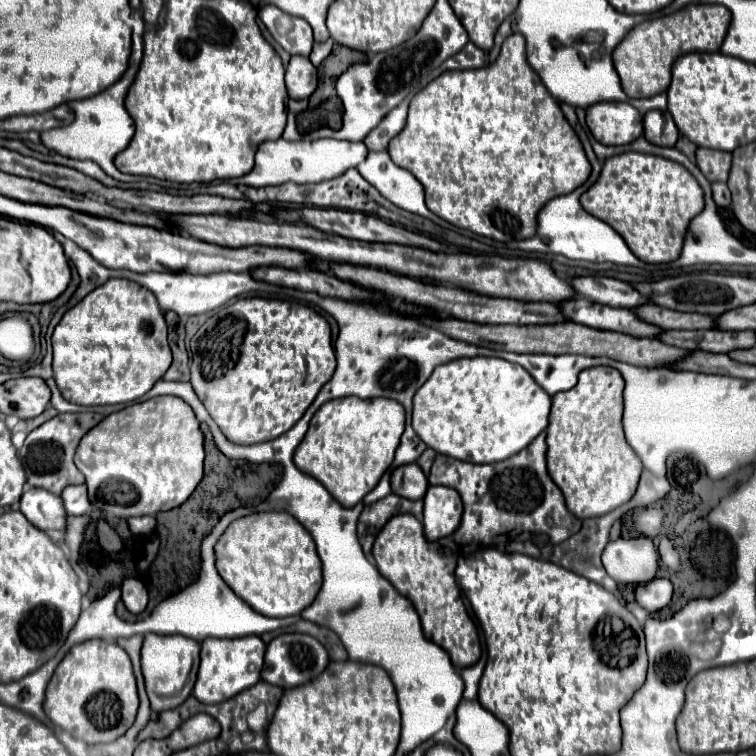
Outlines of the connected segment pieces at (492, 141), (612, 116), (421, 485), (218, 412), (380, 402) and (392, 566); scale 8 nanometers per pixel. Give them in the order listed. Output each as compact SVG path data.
M522 34L506 38L494 64L478 70L444 72L420 90L410 102L406 128L392 138L388 154L396 166L412 172L424 186L426 206L436 216L500 242L536 236L540 208L548 200L576 190L590 176L590 162L580 138L562 114L558 100L544 88L526 60Z
M604 102L588 108L586 124L592 136L606 146L624 146L642 136L644 116L628 102Z
M418 464L398 466L390 476L392 492L408 500L422 500L428 490L428 480Z
M242 298L220 308L192 336L190 350L194 392L222 434L238 444L268 442L288 432L336 368L326 318L286 300Z
M338 398L320 406L310 428L296 448L294 462L304 472L324 484L344 506L356 506L378 484L390 468L394 452L404 432L404 408L390 398Z
M414 514L394 516L394 520L390 520L376 538L372 554L380 574L414 604L424 628L424 636L444 648L456 668L466 668L478 662L482 646L476 624L470 620L456 584L456 556L438 542L428 544L424 538L424 526Z

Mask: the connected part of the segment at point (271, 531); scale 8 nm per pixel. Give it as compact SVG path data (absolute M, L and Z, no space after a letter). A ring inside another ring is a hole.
M254 512L234 520L216 544L216 564L224 582L256 612L272 618L300 614L308 608L322 586L322 562L310 532L288 512Z

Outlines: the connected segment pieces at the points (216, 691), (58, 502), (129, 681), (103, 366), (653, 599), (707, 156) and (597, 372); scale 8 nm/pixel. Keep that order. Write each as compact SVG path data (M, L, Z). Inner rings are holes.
M244 636L232 640L208 638L202 642L202 662L198 670L198 680L194 686L194 696L204 704L218 704L230 700L232 696L240 694L242 690L252 688L260 682L260 670L264 666L264 652L266 644L260 636ZM248 664L256 664L254 672L248 672Z
M30 488L20 498L22 514L40 530L66 530L66 510L60 496L44 490Z
M88 640L76 644L58 664L48 688L44 710L62 730L86 744L114 742L136 720L138 712L136 678L128 654L114 642Z
M112 278L70 308L54 328L54 380L68 402L82 406L138 400L172 362L166 334L156 296L132 280Z
M656 578L652 584L642 584L636 588L636 602L648 612L658 612L670 604L672 582L668 578Z
M698 148L696 152L696 162L702 174L710 182L726 182L730 174L730 162L732 154L722 152L722 150L710 150L710 148Z
M596 366L580 372L578 384L568 390L560 392L552 398L552 412L550 412L550 426L548 426L548 472L552 480L558 484L566 498L568 510L578 518L596 518L616 510L618 506L626 504L638 486L642 474L642 462L630 444L624 438L622 430L622 390L624 378L618 370L610 366Z

